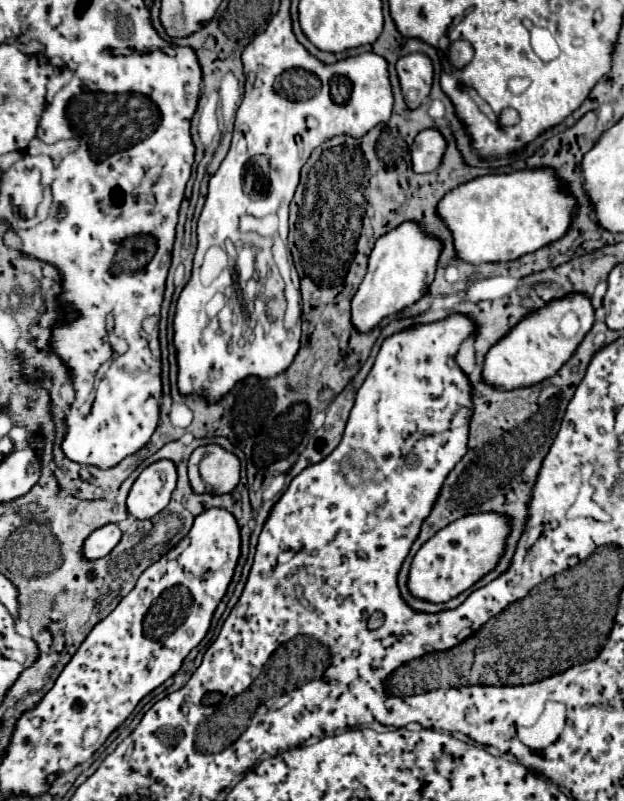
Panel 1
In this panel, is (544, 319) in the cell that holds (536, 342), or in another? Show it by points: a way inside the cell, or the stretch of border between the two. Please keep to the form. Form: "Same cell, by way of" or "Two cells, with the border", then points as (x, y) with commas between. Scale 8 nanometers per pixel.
Same cell, by way of (538, 331)

